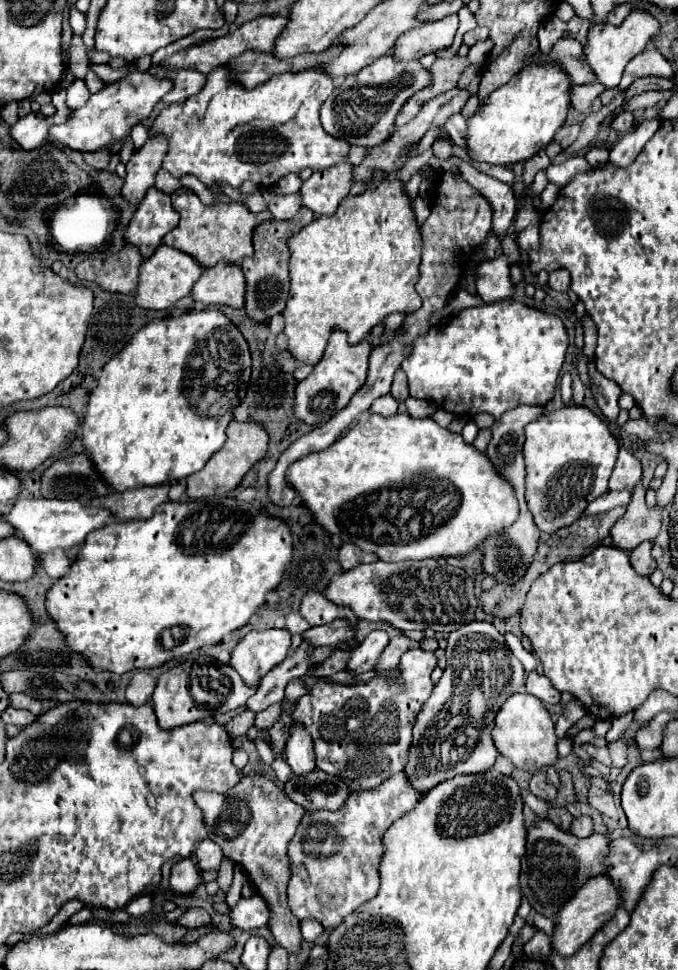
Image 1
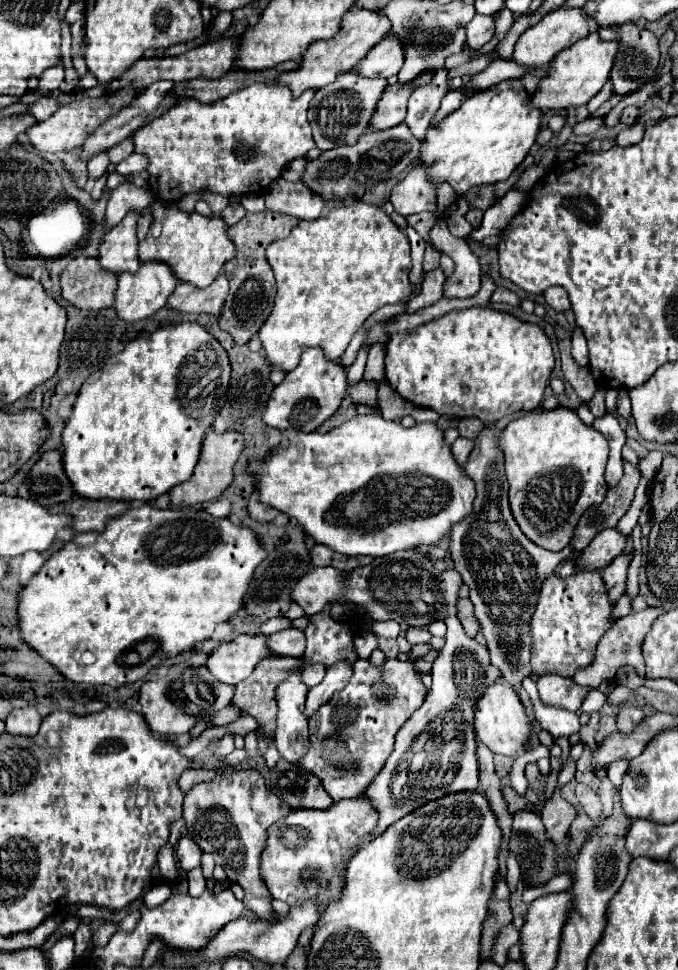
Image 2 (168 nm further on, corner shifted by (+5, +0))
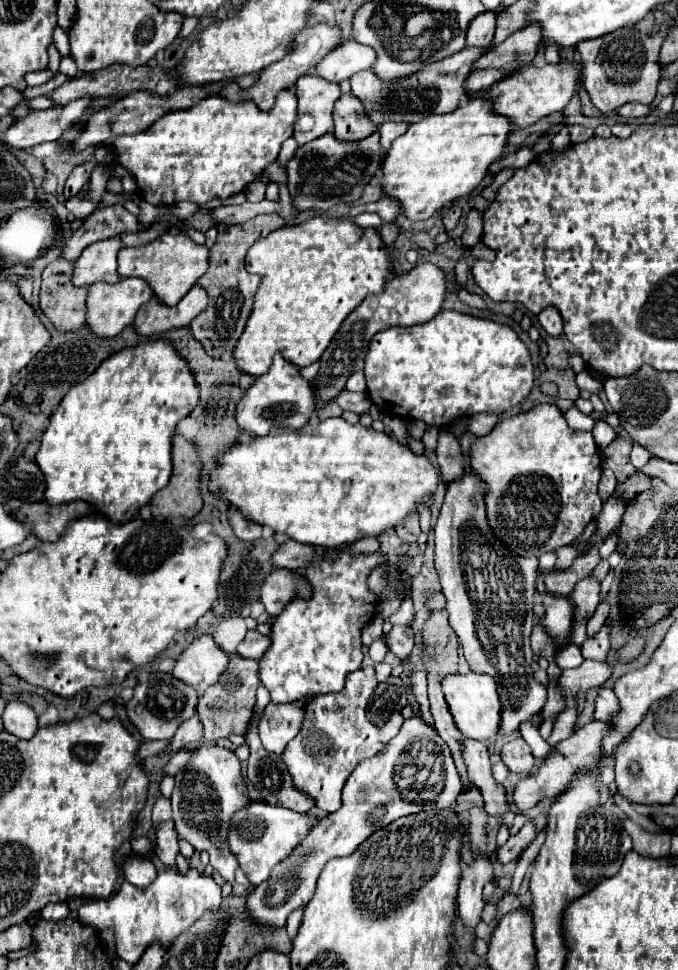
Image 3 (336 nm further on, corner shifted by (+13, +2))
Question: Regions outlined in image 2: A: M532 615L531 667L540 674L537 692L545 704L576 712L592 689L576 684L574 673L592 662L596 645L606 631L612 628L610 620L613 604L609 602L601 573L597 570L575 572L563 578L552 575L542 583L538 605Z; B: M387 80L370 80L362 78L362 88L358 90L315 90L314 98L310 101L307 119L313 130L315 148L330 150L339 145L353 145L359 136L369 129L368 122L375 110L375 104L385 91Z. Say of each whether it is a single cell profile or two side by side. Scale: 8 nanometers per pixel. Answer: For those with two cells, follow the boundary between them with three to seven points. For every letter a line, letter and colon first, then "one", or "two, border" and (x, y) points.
A: two, border (540, 675), (546, 672), (554, 672), (572, 679)
B: one

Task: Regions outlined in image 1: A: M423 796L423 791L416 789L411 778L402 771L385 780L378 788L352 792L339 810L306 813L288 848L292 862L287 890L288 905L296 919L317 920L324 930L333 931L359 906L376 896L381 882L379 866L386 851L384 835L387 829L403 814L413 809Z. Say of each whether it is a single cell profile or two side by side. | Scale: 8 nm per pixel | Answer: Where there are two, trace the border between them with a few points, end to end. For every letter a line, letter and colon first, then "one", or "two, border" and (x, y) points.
A: one

